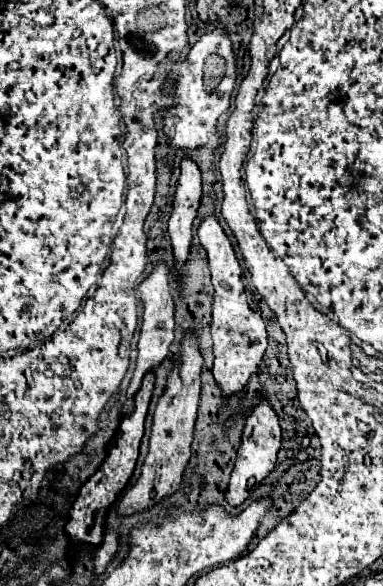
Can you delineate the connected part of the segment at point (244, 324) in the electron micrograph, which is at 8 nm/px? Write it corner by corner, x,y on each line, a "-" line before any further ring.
213,215
203,217
199,229
197,229
199,241
207,251
211,279
215,287
213,297
213,321
211,321
211,335
213,335
213,353
215,353
215,365
213,375
219,387
223,389
223,395
231,395
235,391
241,391
249,377
257,371
261,357
267,349
267,333
265,323
261,319
261,311
253,311
249,297
245,293
245,285
241,281
243,267
233,251
231,239
219,225
219,221

